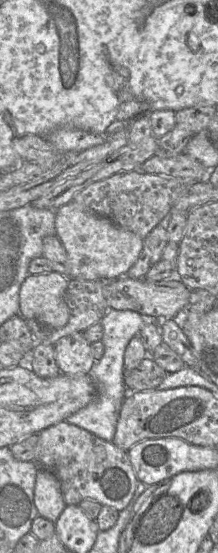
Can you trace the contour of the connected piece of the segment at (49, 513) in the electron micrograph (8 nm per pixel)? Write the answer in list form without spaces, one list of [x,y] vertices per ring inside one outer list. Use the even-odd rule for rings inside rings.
[[[40,467],[34,486],[34,504],[38,514],[53,523],[66,506],[58,478],[53,472]]]

